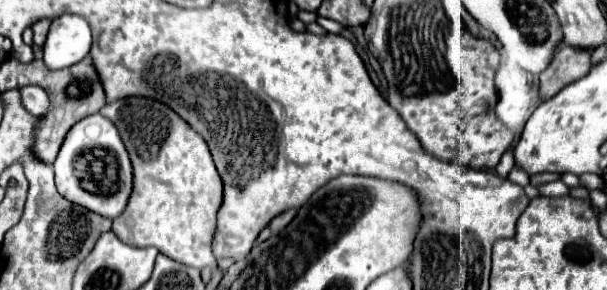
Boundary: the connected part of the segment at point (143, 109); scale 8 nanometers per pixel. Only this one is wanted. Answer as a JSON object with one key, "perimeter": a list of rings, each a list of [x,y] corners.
{"perimeter":[[[124,97],[120,101],[108,103],[100,113],[118,127],[134,167],[134,191],[130,203],[126,213],[114,219],[112,231],[132,247],[152,245],[160,249],[162,255],[178,263],[196,269],[216,269],[212,239],[216,233],[216,215],[222,205],[222,179],[218,177],[218,169],[204,137],[190,129],[190,125],[186,125],[186,121],[182,121],[182,117],[178,117],[178,113],[174,113],[168,105],[150,97]]]}

